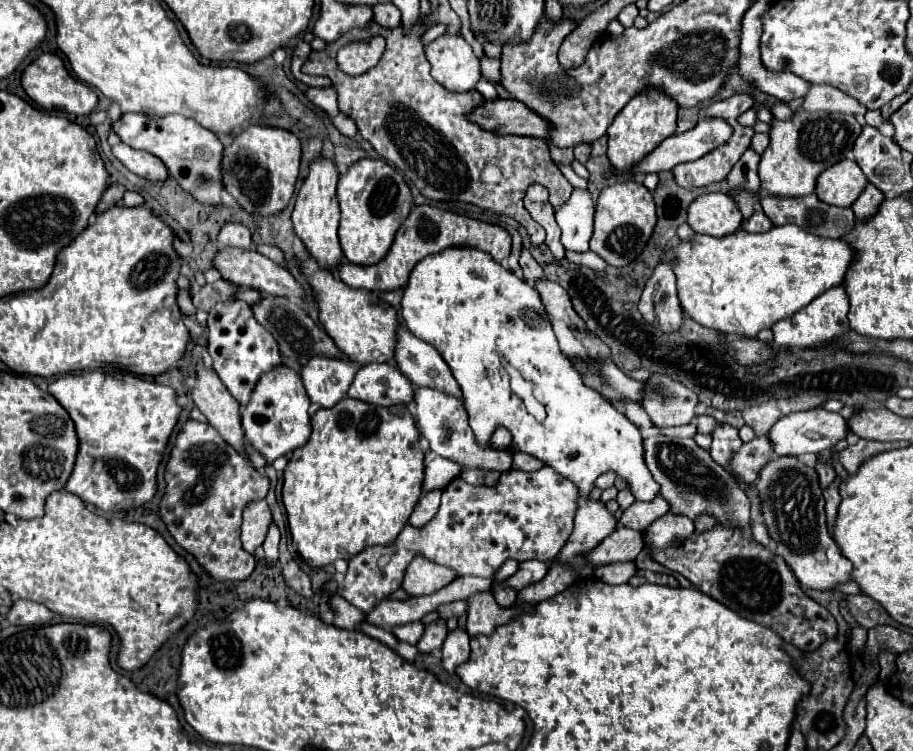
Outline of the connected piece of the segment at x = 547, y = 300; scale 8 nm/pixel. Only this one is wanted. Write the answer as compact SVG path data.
M544 279L542 283L536 283L536 291L540 293L542 303L544 303L548 315L552 315L554 319L564 321L572 329L588 331L586 323L574 311L572 303L570 303L570 295L568 295L568 291L564 287L560 287L558 283L552 283L552 281Z

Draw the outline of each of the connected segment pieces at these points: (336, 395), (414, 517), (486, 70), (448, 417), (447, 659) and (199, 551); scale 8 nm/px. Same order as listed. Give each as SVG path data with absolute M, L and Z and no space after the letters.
M312 357L300 373L312 403L322 409L334 407L350 389L354 367L346 359Z
M432 489L420 497L420 501L414 507L414 513L410 515L410 523L414 523L414 527L422 527L430 517L436 515L440 505L440 495L442 495L440 489Z
M484 57L482 59L482 75L492 81L494 85L500 85L502 81L502 73L500 73L500 61L498 59L490 59L490 57Z
M416 389L414 393L414 401L418 407L418 415L416 415L416 423L420 433L430 441L430 449L434 453L438 453L440 457L448 457L452 461L458 461L464 469L470 467L482 467L488 471L508 471L512 465L512 455L506 455L506 451L498 453L492 449L480 449L476 445L474 433L468 425L468 413L462 407L462 401L458 401L456 397L448 397L436 389Z
M456 629L448 633L442 645L442 665L448 673L456 673L456 667L470 661L470 637L466 631Z
M190 419L182 427L176 439L176 447L172 449L166 465L166 497L160 503L160 515L172 537L178 541L178 545L190 551L216 581L246 579L254 571L256 559L254 555L244 551L240 541L242 511L246 503L266 497L268 483L268 477L264 473L258 473L252 465L248 465L244 457L234 447L230 447L210 423L198 423Z

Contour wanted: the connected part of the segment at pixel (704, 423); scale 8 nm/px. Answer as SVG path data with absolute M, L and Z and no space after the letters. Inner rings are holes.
M700 415L698 417L698 433L712 433L720 425L722 423L718 419L714 419L712 415Z

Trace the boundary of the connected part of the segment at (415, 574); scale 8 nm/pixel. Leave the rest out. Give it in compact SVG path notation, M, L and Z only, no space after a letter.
M422 557L414 559L404 575L402 581L402 589L410 595L410 597L424 597L430 595L438 589L442 589L444 585L448 585L456 575L452 571L446 571L446 567L438 567Z

